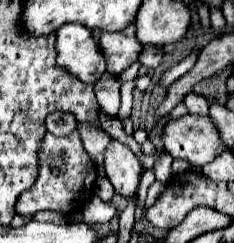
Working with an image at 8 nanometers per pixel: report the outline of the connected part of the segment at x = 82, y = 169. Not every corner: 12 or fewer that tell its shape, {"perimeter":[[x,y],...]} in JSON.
{"perimeter":[[80,132],[46,134],[40,176],[16,212],[78,212],[96,166]]}

